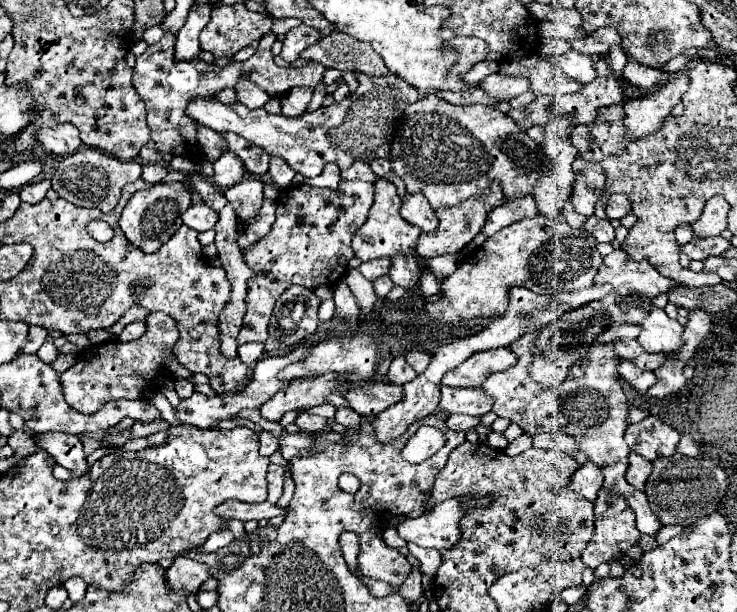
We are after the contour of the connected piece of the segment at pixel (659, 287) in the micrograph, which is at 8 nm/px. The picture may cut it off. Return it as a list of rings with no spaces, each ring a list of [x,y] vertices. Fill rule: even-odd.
[[[622,248],[602,258],[594,284],[596,286],[612,284],[612,288],[620,296],[628,296],[636,292],[638,296],[644,296],[644,300],[650,300],[656,294],[668,292],[670,288],[676,286],[674,280],[660,276],[646,258],[636,262],[628,258]]]

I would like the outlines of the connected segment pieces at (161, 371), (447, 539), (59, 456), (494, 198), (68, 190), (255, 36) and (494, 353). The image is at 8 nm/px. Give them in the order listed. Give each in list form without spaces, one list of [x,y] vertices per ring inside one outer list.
[[[152,312],[146,318],[146,332],[138,340],[128,344],[116,340],[84,348],[78,354],[76,364],[60,376],[67,404],[80,413],[92,415],[110,400],[144,398],[150,386],[162,386],[170,378],[166,358],[172,356],[172,348],[178,338],[178,326],[170,316],[164,312]]]
[[[446,500],[424,516],[406,518],[396,526],[396,530],[406,542],[414,542],[424,548],[452,548],[460,538],[458,520],[464,512],[466,508],[460,500]]]
[[[48,432],[44,436],[34,436],[36,444],[44,448],[60,466],[72,470],[76,476],[86,474],[88,466],[82,452],[82,442],[78,436],[68,436],[64,432]]]
[[[492,184],[492,188],[488,188],[488,192],[484,192],[484,200],[466,200],[464,204],[458,204],[456,208],[442,208],[440,212],[436,212],[440,226],[436,232],[430,234],[422,234],[418,244],[416,244],[416,252],[424,258],[434,258],[440,254],[456,254],[460,248],[464,248],[482,228],[482,224],[488,218],[488,212],[500,206],[500,186]]]
[[[80,148],[72,156],[66,156],[52,176],[52,188],[60,194],[60,198],[86,208],[98,208],[108,214],[114,210],[122,196],[122,188],[126,184],[136,182],[142,176],[142,166],[138,162],[122,162],[114,156],[108,156],[94,148]]]
[[[245,3],[220,6],[212,10],[208,26],[202,30],[202,50],[212,52],[216,58],[220,56],[234,56],[240,48],[248,46],[254,40],[260,40],[264,34],[270,32],[270,20],[264,14],[250,12]]]
[[[508,348],[484,350],[480,354],[472,354],[460,366],[446,372],[442,378],[442,384],[458,386],[458,388],[476,388],[488,378],[488,374],[510,368],[514,362],[516,362],[516,356],[512,356]]]

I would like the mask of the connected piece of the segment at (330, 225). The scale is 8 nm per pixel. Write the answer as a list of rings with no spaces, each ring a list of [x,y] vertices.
[[[342,180],[338,190],[328,188],[314,188],[308,184],[302,186],[290,186],[280,192],[276,200],[276,222],[268,236],[264,236],[260,242],[252,244],[248,250],[244,250],[244,260],[248,260],[248,266],[256,272],[252,280],[248,280],[248,296],[246,296],[246,314],[244,324],[238,334],[238,344],[246,342],[266,342],[268,336],[268,322],[272,316],[272,308],[278,300],[278,296],[292,284],[300,286],[312,286],[312,290],[320,284],[334,286],[336,280],[342,280],[348,270],[348,260],[354,256],[350,242],[354,232],[364,224],[364,218],[368,216],[368,210],[374,200],[374,184],[362,182],[362,180]]]

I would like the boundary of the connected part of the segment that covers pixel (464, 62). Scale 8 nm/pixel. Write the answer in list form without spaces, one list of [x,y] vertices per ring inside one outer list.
[[[456,36],[452,40],[448,40],[450,48],[456,48],[460,52],[460,58],[456,62],[456,66],[452,68],[454,74],[462,74],[468,72],[474,64],[478,64],[480,60],[484,60],[486,52],[486,42],[480,38],[472,38],[472,36]]]

